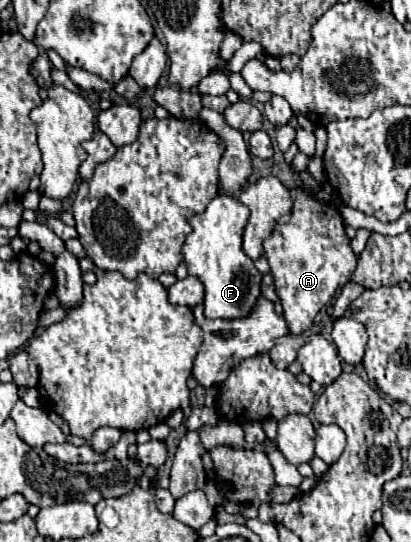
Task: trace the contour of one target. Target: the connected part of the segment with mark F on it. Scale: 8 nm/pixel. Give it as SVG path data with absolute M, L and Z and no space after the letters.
M218 193L206 205L206 209L202 213L188 219L188 223L192 227L192 233L186 237L186 243L184 243L184 261L188 265L188 273L200 277L202 283L204 283L204 291L206 291L204 293L204 315L208 319L246 317L254 309L254 305L260 297L260 277L262 277L262 273L254 267L252 259L242 251L242 233L244 233L244 227L248 223L248 215L250 215L248 207L244 203L240 203L236 197Z

